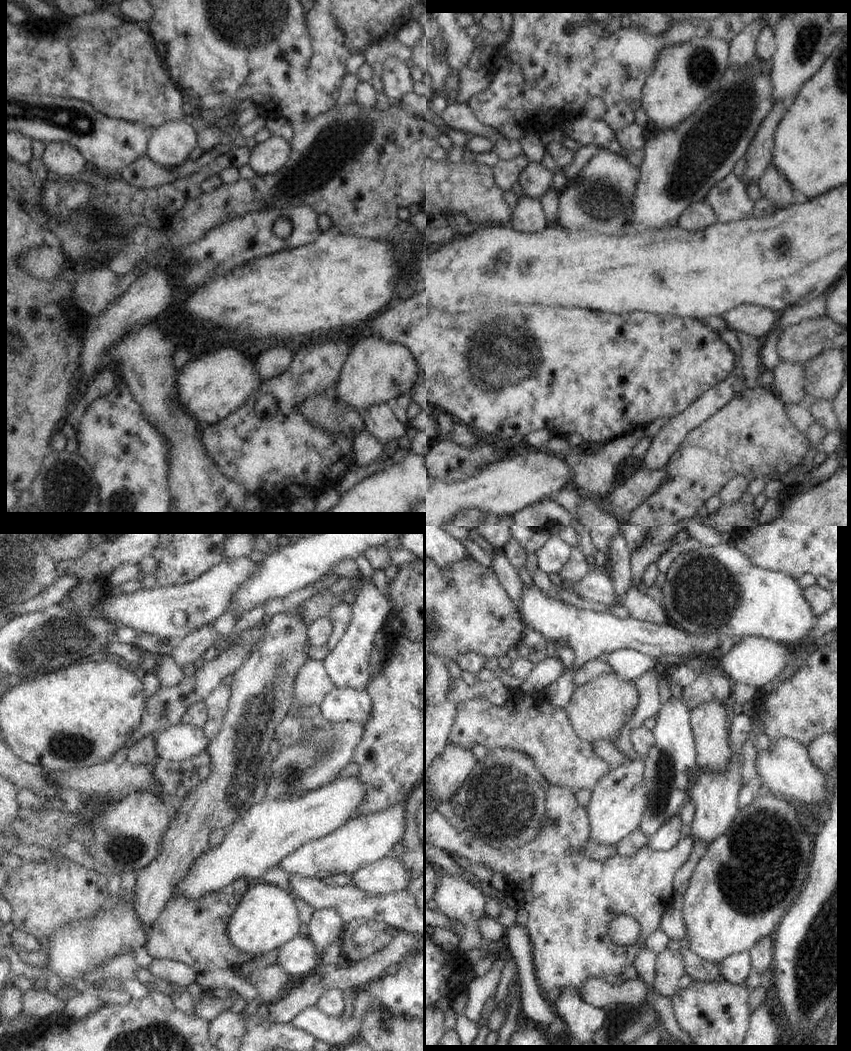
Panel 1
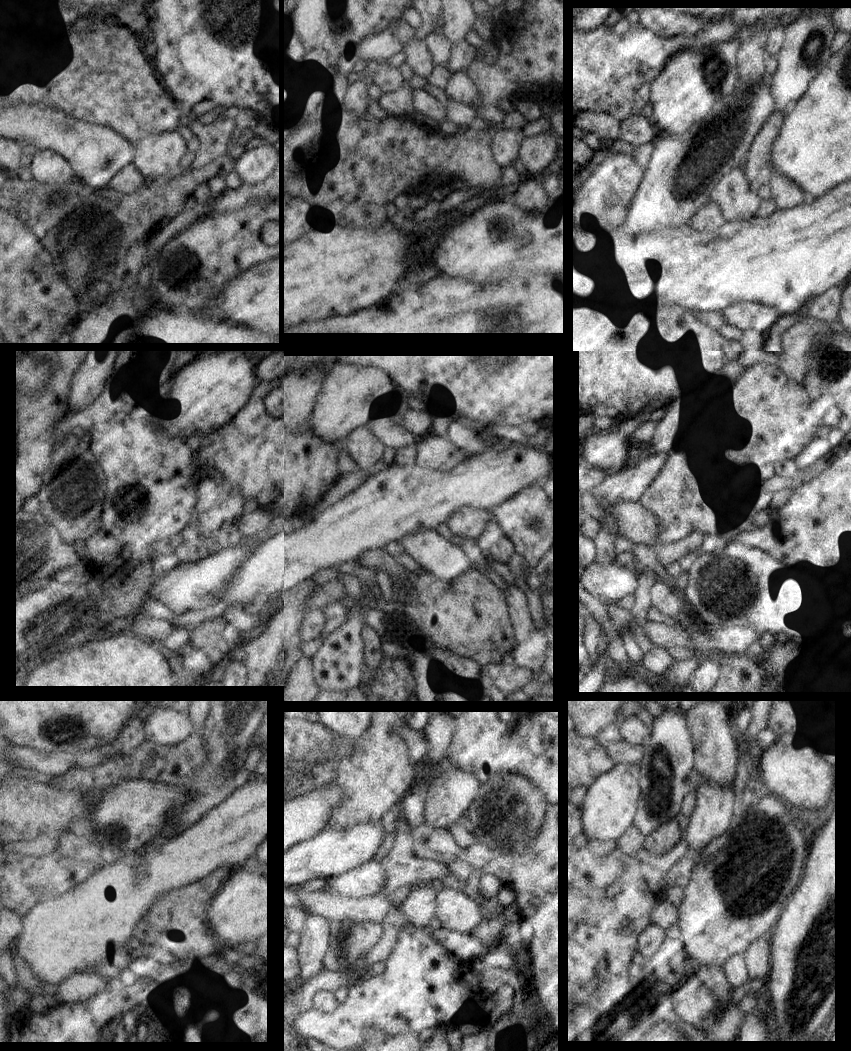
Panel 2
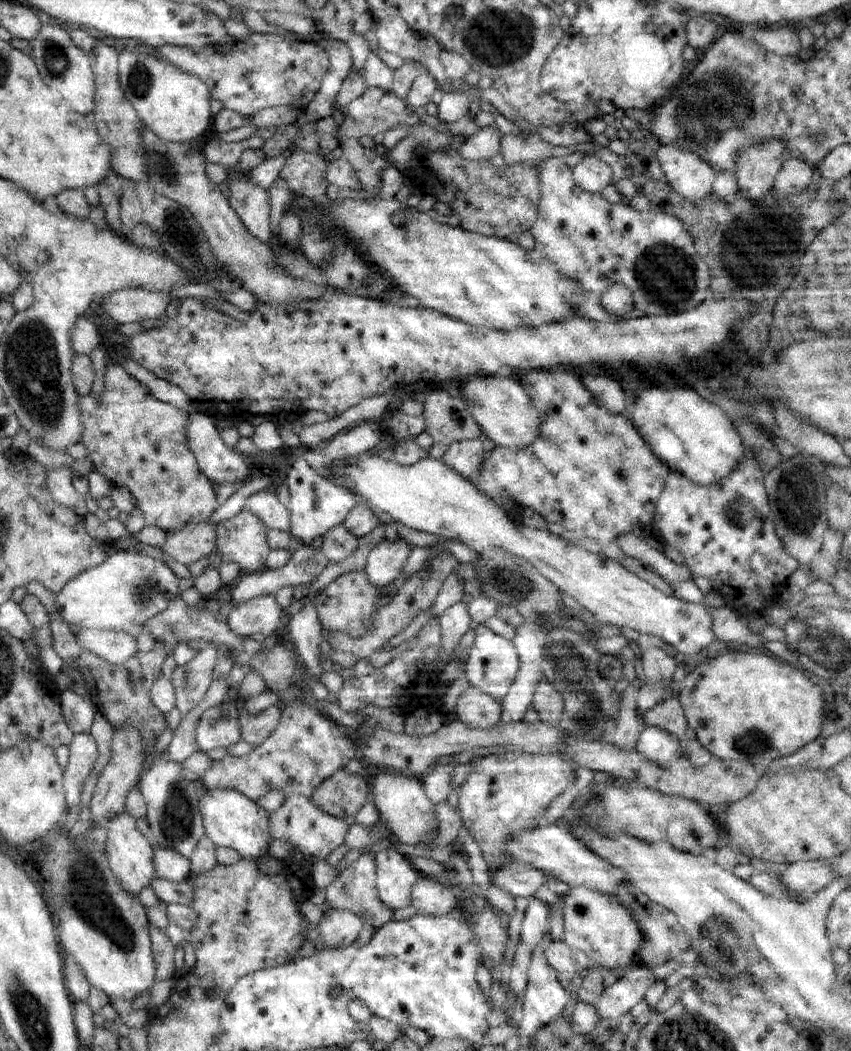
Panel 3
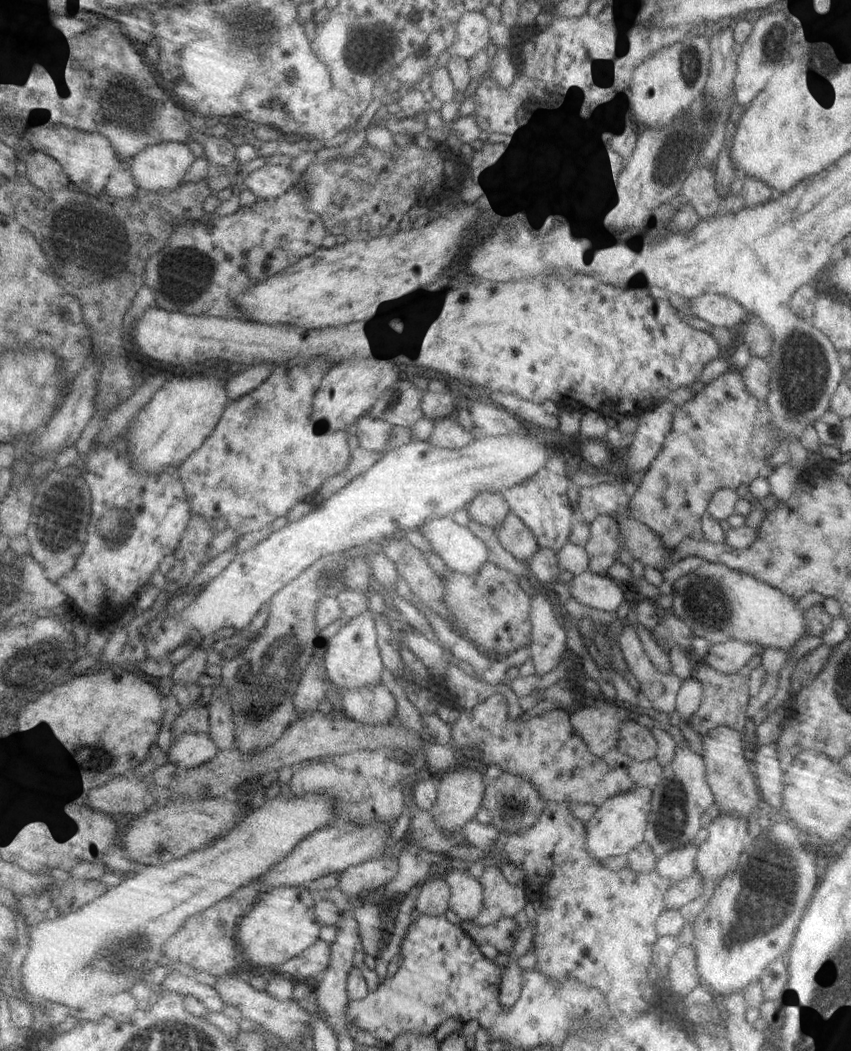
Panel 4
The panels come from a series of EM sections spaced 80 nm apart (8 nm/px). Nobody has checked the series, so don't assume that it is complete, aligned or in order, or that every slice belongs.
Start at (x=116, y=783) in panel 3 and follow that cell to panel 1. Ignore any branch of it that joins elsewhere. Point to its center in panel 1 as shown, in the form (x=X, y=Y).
(x=708, y=722)

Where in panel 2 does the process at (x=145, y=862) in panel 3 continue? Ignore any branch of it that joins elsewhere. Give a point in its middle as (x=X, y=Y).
(x=711, y=817)

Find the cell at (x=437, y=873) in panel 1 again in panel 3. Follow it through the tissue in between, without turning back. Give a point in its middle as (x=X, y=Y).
(x=428, y=896)

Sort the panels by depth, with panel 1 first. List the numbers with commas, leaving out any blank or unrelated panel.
1, 2, 4, 3

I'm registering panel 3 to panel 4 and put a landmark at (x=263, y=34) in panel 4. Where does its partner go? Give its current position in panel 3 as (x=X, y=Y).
(x=601, y=24)

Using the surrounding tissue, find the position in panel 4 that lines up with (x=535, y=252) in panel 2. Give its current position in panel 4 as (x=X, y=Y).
(x=543, y=257)

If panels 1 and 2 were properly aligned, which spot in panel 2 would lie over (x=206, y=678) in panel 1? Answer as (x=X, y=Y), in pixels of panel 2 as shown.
(x=225, y=655)

